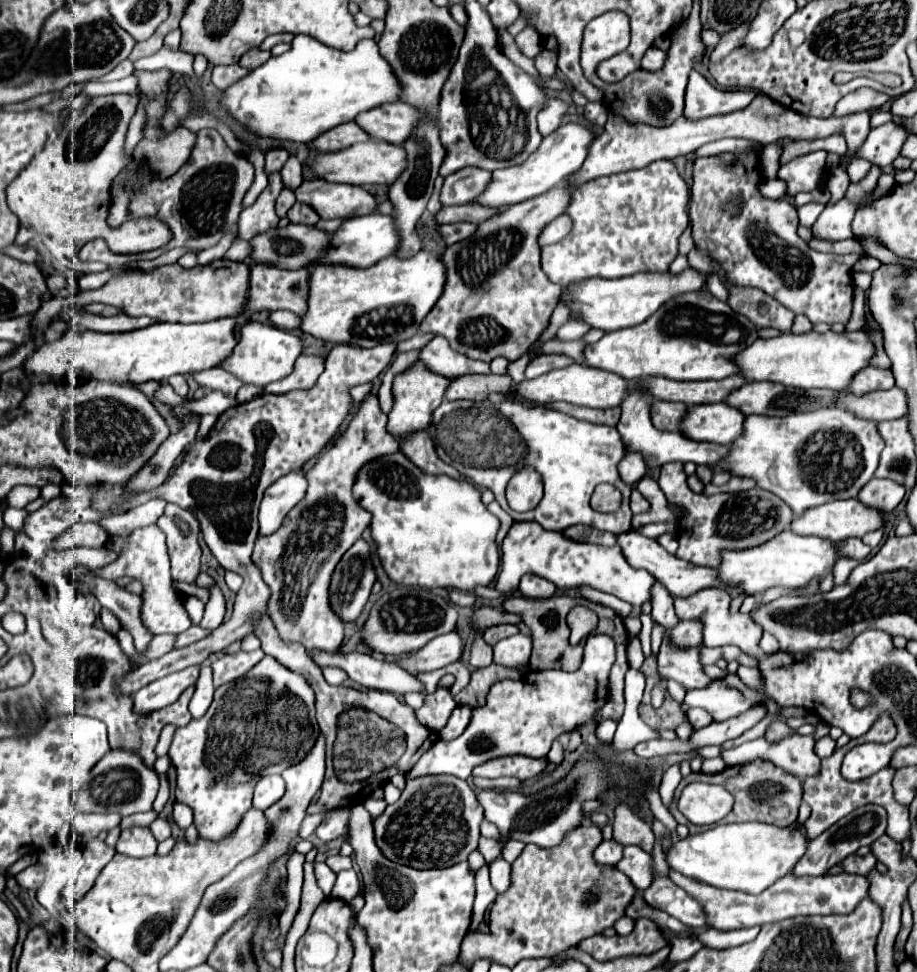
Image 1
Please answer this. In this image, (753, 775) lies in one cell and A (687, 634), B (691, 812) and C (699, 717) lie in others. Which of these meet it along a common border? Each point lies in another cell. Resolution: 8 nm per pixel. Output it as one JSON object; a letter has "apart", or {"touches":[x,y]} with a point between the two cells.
{"A":"apart","B":{"touches":[730,794]},"C":"apart"}

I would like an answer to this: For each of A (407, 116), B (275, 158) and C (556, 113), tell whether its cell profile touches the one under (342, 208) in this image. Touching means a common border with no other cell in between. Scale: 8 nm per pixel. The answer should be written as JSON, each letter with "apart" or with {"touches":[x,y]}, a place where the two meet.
{"A":"apart","B":"apart","C":"apart"}

